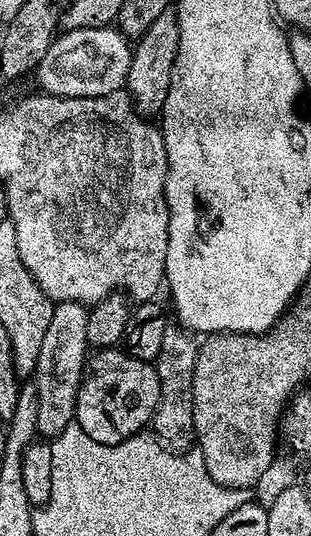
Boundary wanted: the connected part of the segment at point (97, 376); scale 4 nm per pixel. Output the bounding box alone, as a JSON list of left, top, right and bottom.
[74,347,159,444]

